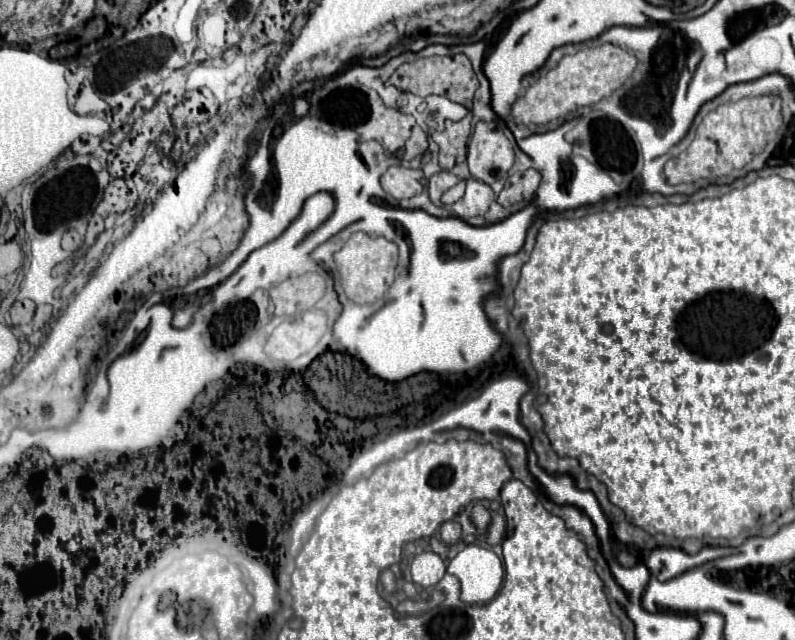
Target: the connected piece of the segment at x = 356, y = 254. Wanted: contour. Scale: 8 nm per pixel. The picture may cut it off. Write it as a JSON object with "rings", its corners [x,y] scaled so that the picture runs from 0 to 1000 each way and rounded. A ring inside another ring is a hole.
{"rings":[[[444,364],[439,377],[421,395],[421,411],[429,427],[429,448],[447,473],[472,473],[497,439],[502,411],[502,386],[484,370],[464,370],[462,364]]]}

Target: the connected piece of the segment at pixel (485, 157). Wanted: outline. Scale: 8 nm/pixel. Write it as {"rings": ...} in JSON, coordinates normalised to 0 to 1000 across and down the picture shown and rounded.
{"rings":[[[603,189],[597,195],[587,230],[587,255],[592,273],[615,289],[630,283],[630,273],[633,280],[638,277],[638,267],[648,255],[648,236],[628,189]]]}

